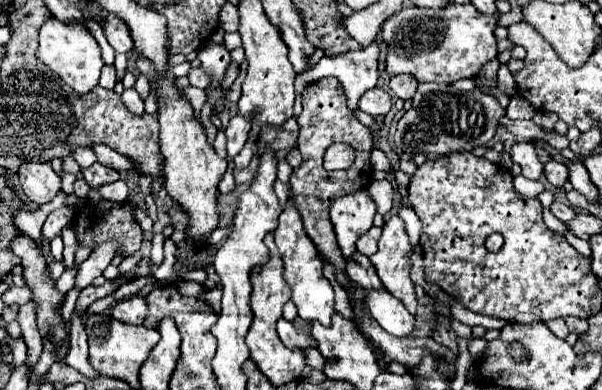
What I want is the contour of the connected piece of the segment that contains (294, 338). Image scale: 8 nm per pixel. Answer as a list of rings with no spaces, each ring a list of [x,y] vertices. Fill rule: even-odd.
[[[284,317],[278,319],[278,335],[282,343],[290,349],[308,349],[310,345],[314,345],[314,337],[310,335],[310,325],[296,329],[294,323],[286,321]]]

